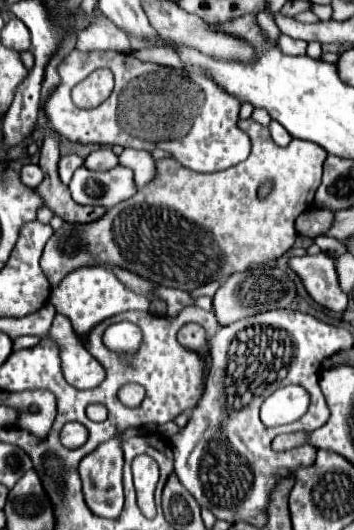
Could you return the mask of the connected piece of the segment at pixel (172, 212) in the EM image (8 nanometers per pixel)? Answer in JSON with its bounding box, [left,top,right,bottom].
[40,118,328,290]

